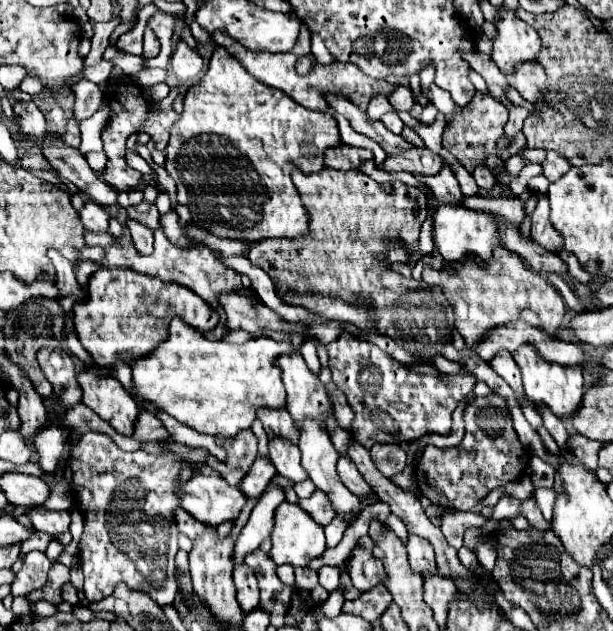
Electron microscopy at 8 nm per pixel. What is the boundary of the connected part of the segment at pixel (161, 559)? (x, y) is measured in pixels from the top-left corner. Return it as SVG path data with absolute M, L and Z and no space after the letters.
M88 432L80 438L78 442L78 448L72 452L70 460L68 460L68 466L72 470L72 494L76 496L78 500L78 510L82 512L84 516L84 534L80 538L80 544L78 544L78 550L80 550L80 564L82 564L82 570L84 570L84 594L90 602L98 602L106 596L110 596L116 588L118 582L126 582L132 590L140 590L140 592L146 592L148 596L152 596L160 606L166 606L166 604L172 604L174 598L176 598L176 592L178 592L178 586L176 586L176 580L174 580L174 556L178 552L178 528L174 524L174 510L180 506L178 502L178 496L176 496L176 488L180 488L188 478L192 478L192 470L190 470L190 462L186 462L184 458L176 458L174 454L164 454L164 456L150 456L146 454L144 450L138 450L138 452L124 452L120 450L106 434L98 434L98 432Z

